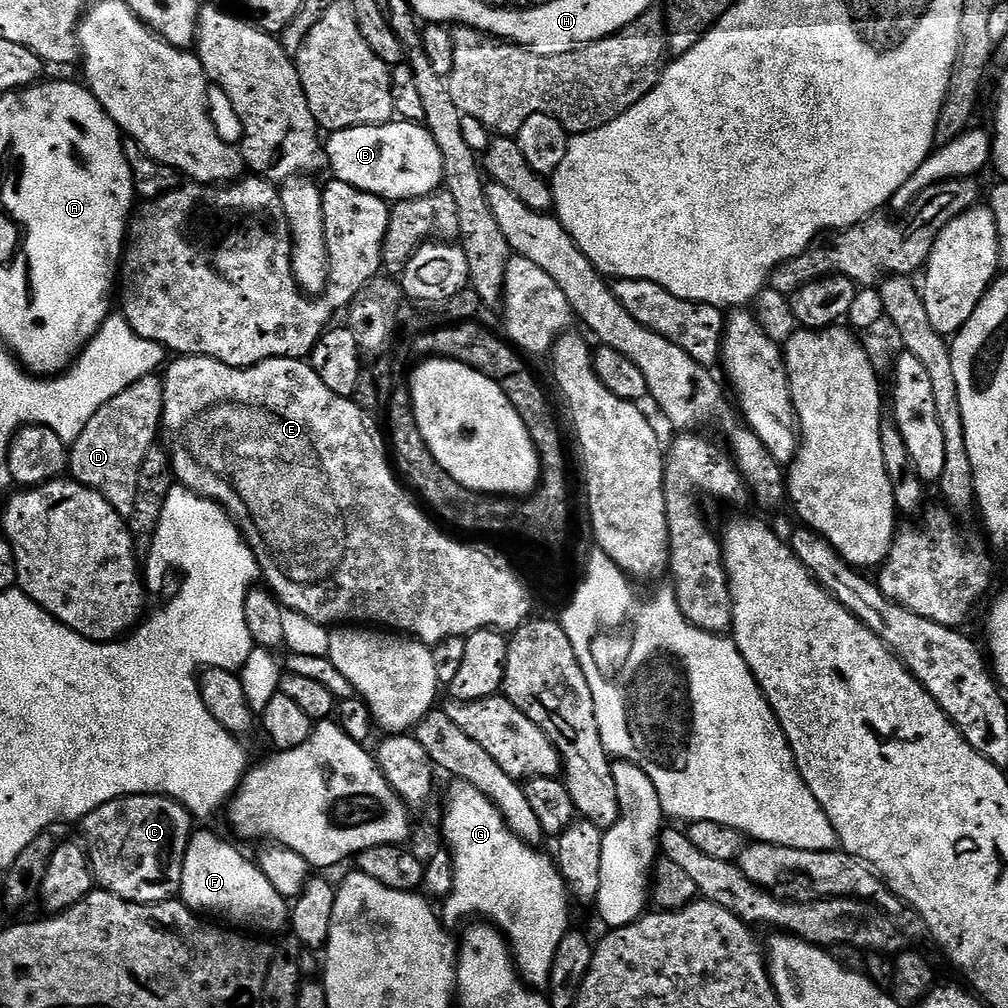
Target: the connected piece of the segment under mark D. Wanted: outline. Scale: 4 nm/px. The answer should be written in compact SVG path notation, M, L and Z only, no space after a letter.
M156 374L134 382L134 386L122 390L118 398L110 398L110 402L106 402L106 406L102 406L102 410L98 410L90 422L86 422L86 430L82 430L82 434L78 434L78 438L70 445L68 466L71 479L106 498L106 502L110 502L120 516L130 518L134 514L134 497L138 494L138 470L142 470L142 458L146 458L146 454L157 443L156 427L161 427L163 413L164 381Z

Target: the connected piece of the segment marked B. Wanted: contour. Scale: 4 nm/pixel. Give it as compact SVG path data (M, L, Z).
M393 119L391 124L378 126L354 126L331 133L326 140L326 164L332 167L331 175L358 190L366 190L389 202L414 200L441 191L444 183L442 154L434 143L430 130L423 123L412 124L409 120Z

